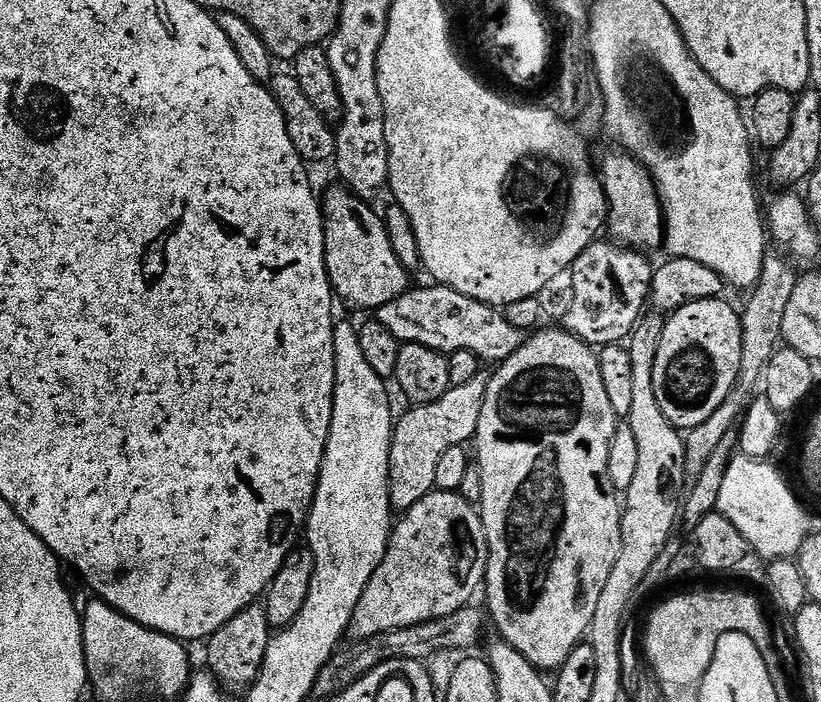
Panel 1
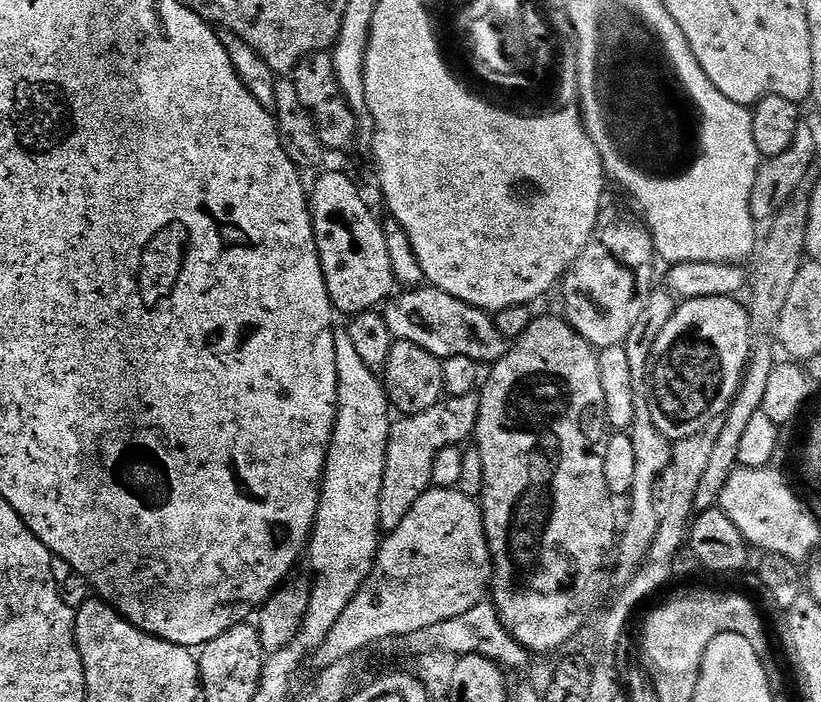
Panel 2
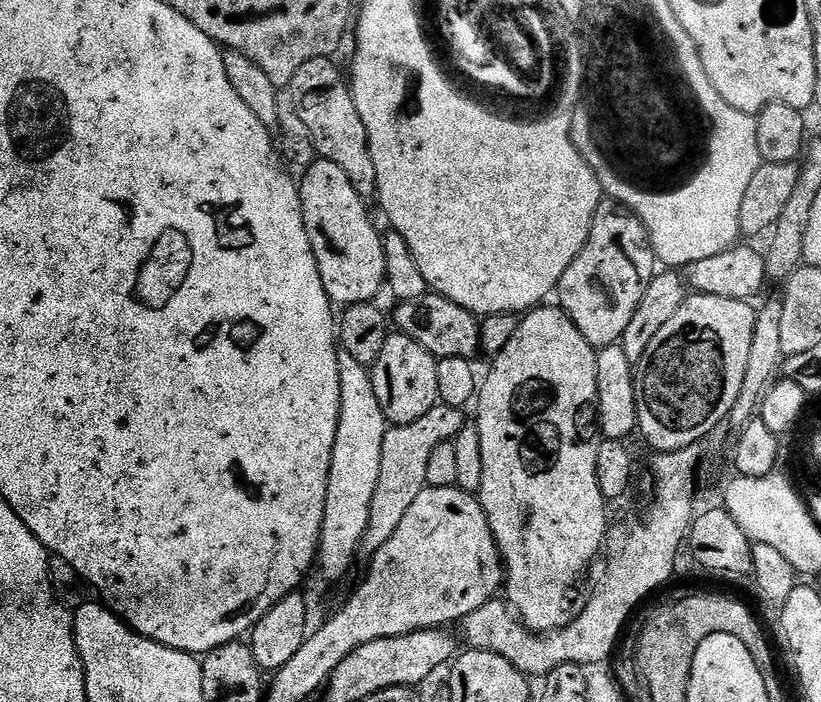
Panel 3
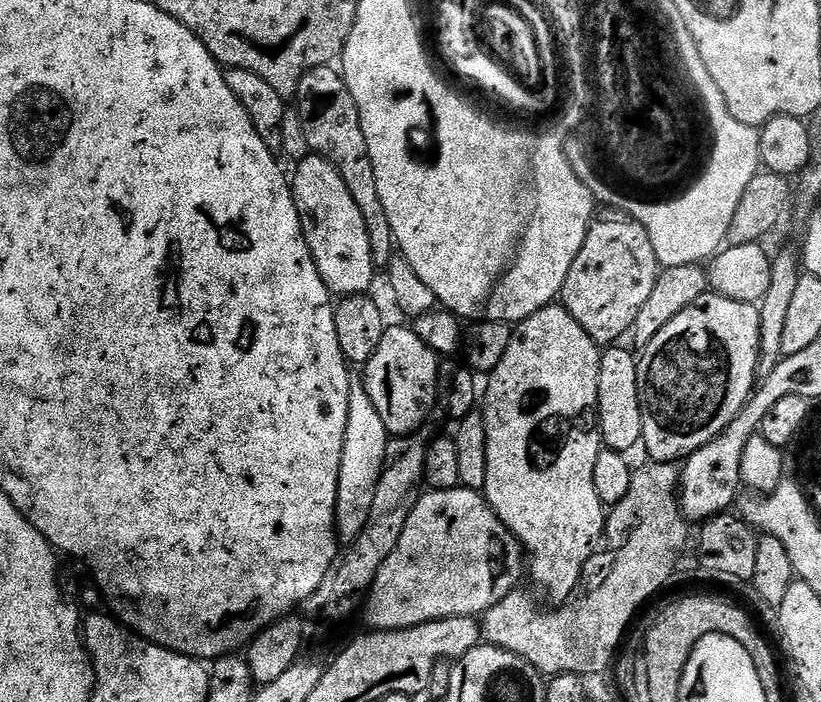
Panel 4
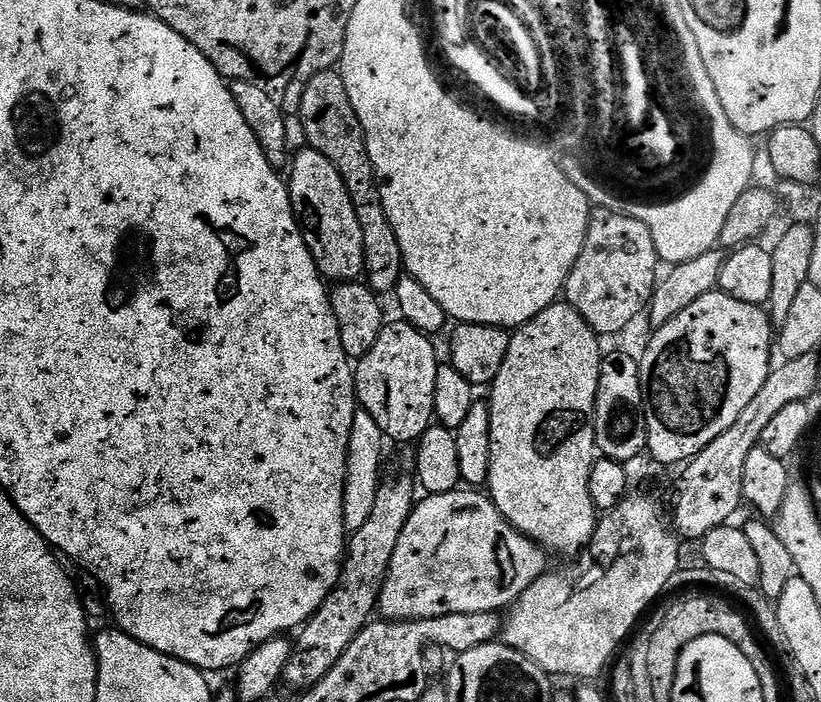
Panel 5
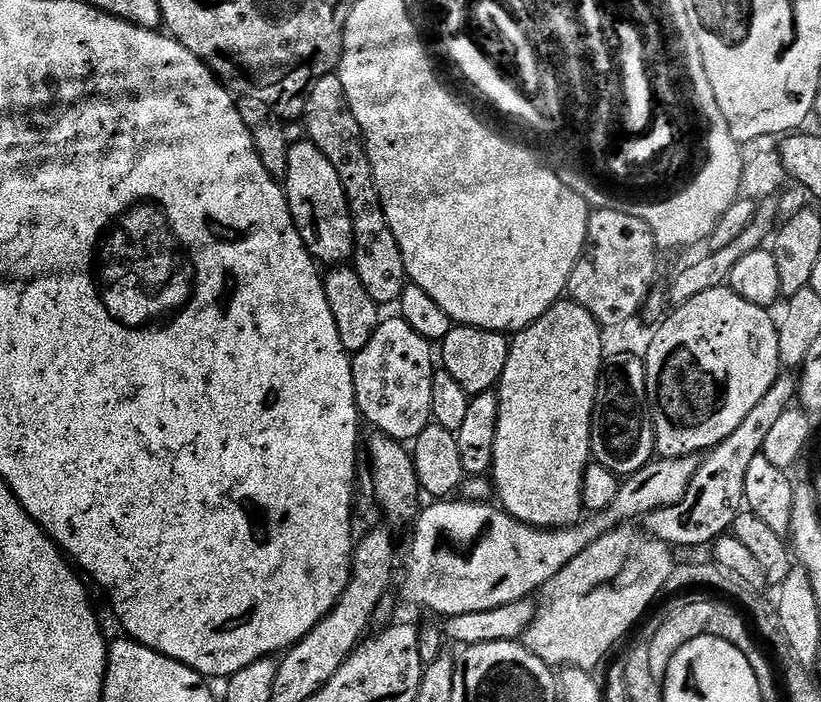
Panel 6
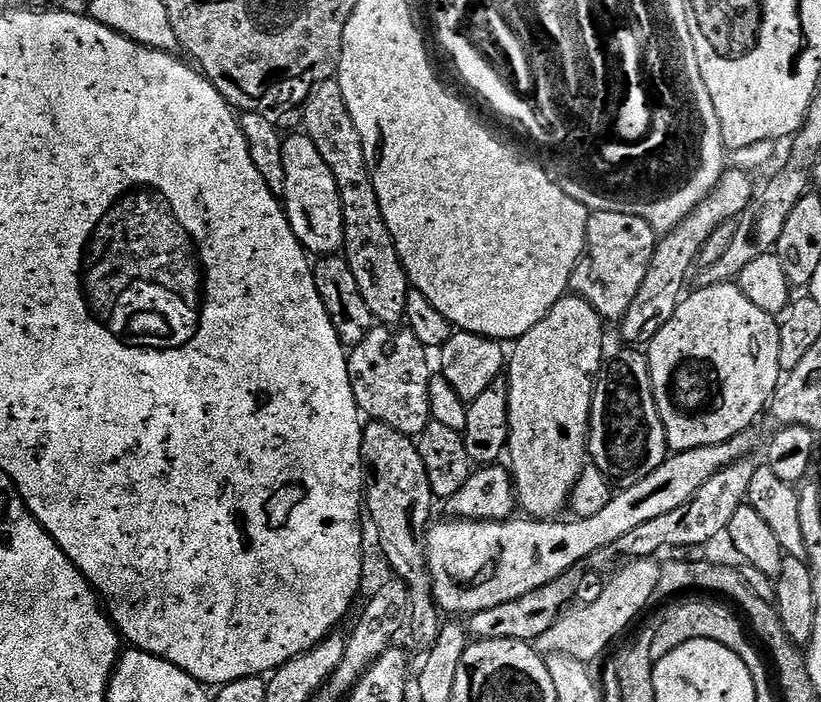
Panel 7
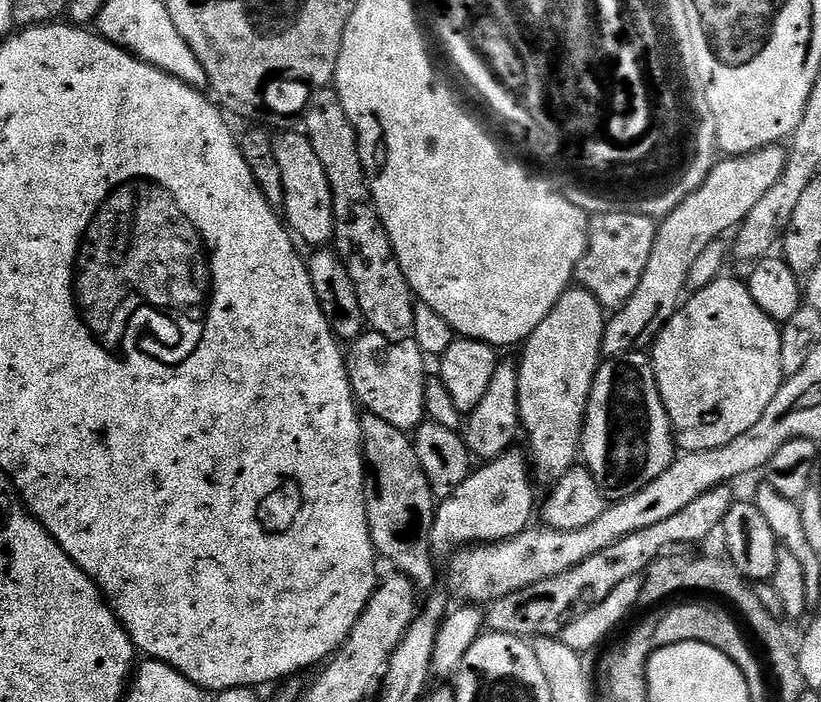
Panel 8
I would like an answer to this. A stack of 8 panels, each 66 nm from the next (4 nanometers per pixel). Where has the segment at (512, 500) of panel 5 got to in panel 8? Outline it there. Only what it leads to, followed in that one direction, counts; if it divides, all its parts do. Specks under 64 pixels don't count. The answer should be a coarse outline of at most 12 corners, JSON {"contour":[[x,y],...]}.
{"contour":[[569,287],[518,355],[537,481],[577,463],[606,310]]}

